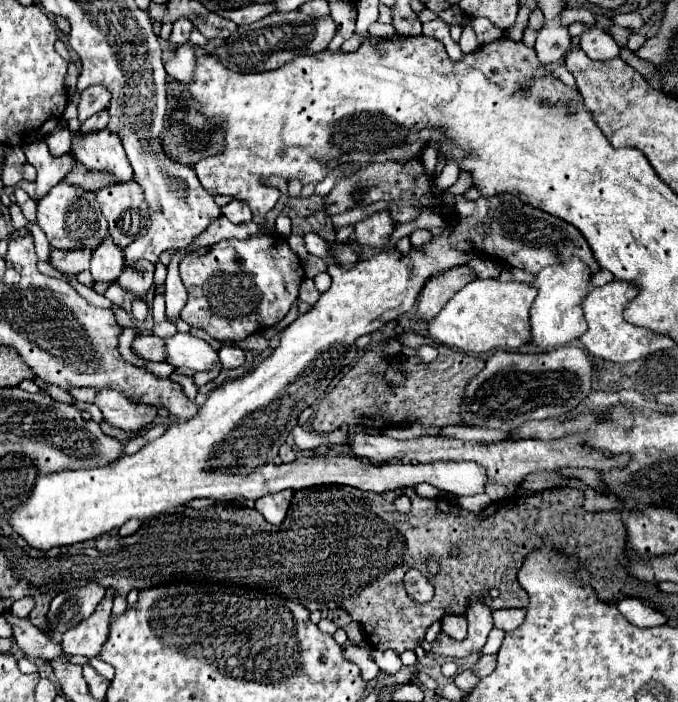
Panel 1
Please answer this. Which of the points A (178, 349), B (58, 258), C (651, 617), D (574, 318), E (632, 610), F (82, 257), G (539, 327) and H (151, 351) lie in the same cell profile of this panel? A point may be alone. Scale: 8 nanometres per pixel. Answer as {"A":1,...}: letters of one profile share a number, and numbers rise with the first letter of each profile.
{"A":1,"B":2,"C":3,"D":4,"E":3,"F":2,"G":4,"H":5}

